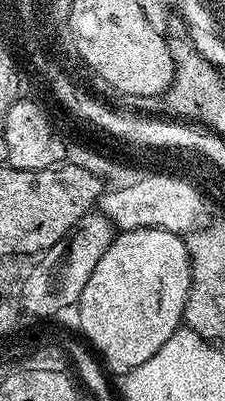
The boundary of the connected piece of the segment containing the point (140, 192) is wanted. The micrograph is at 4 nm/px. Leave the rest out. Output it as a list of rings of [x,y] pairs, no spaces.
[[[157,177],[149,181],[140,180],[127,187],[115,187],[103,190],[98,197],[97,210],[115,224],[119,232],[140,229],[141,227],[161,227],[165,231],[189,233],[203,222],[203,192],[195,184],[188,184],[186,180],[177,180],[169,177]]]

